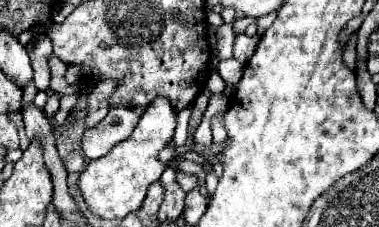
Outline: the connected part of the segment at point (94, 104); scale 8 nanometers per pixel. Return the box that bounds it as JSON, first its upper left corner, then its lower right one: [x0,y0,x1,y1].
[84,80,116,128]

